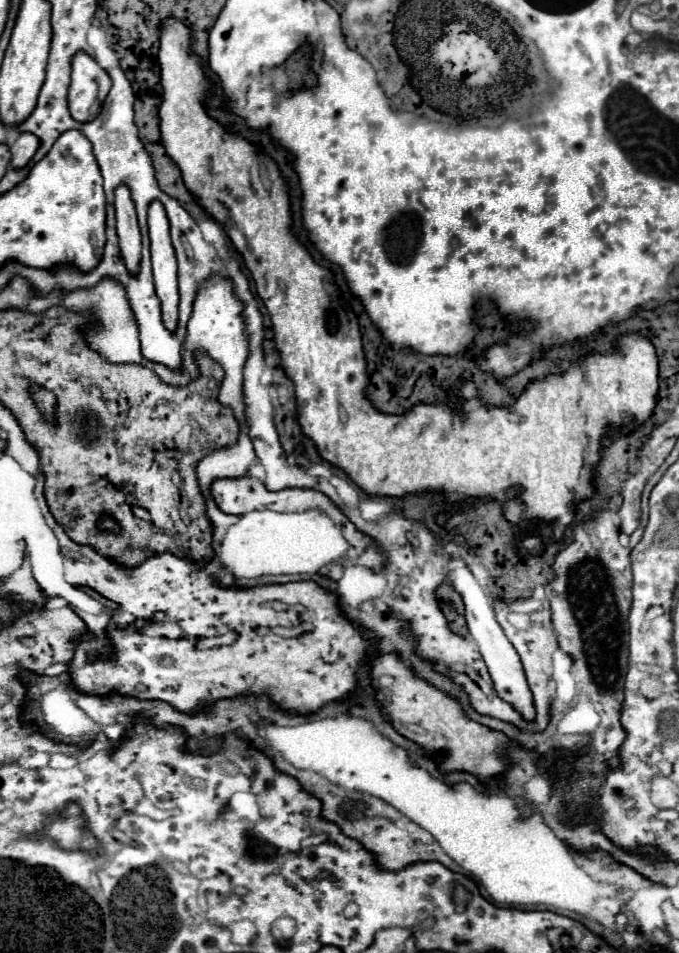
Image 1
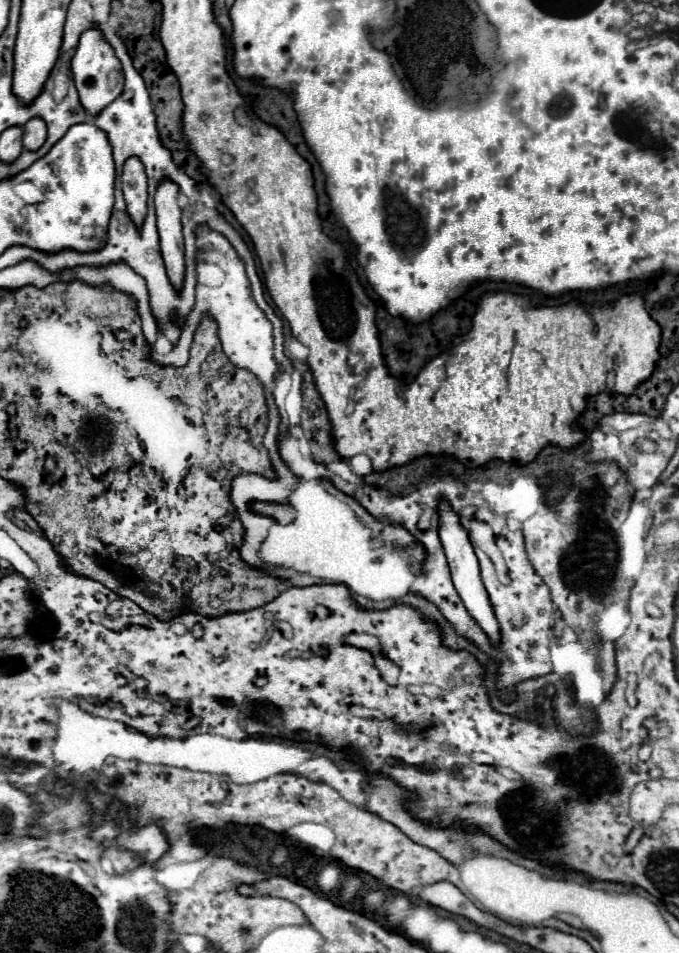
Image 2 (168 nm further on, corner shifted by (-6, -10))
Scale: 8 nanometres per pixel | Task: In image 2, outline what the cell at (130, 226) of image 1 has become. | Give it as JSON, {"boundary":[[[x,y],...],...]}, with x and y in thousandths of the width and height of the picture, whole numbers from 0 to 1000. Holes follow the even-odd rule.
{"boundary":[[[189,165],[180,177],[180,198],[183,209],[189,215],[189,224],[197,230],[197,234],[206,238],[215,226],[215,211],[218,211],[218,192],[212,173],[203,165]]]}

